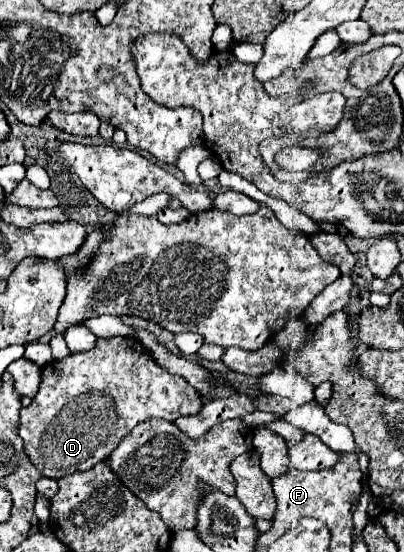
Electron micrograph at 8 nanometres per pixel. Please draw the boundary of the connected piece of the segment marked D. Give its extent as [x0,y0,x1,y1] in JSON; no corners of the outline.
[18,337,202,479]

